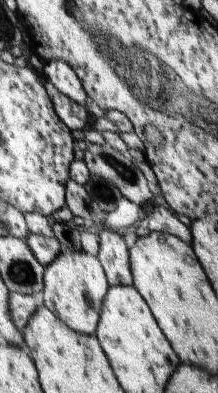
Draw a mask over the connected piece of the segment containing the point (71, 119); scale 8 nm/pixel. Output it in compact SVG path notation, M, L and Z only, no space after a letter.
M46 78L42 80L43 86L49 94L53 103L53 108L57 113L57 116L61 119L61 122L69 128L70 131L84 130L90 127L92 123L92 116L88 113L85 106L77 104L74 100L71 100L68 96L65 96L62 92L59 92L50 80Z

